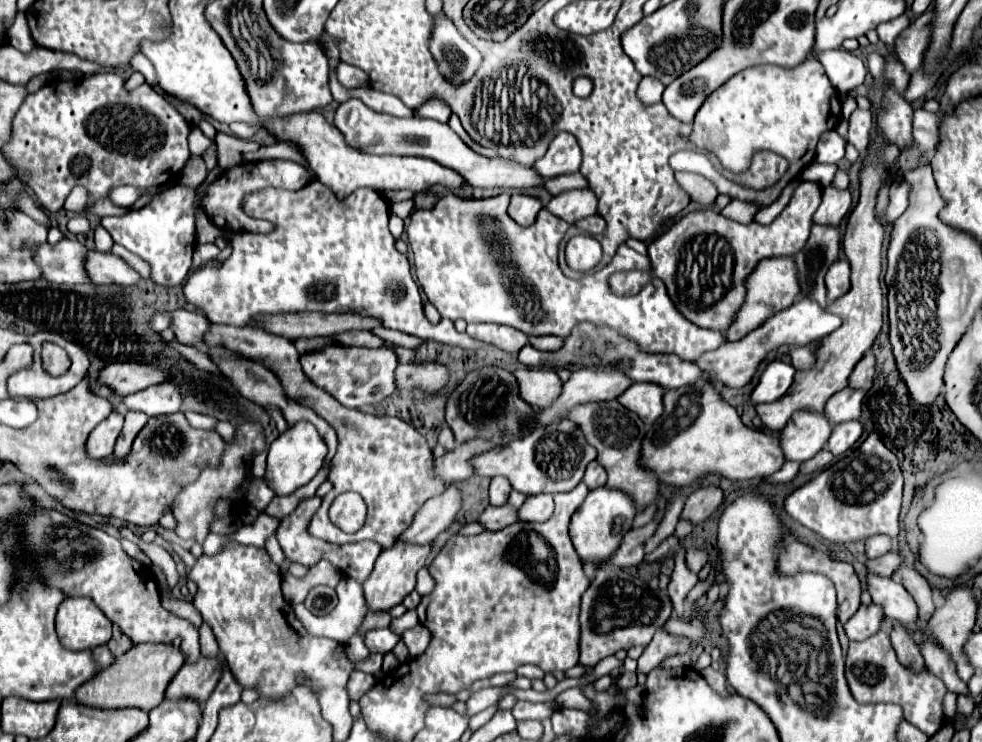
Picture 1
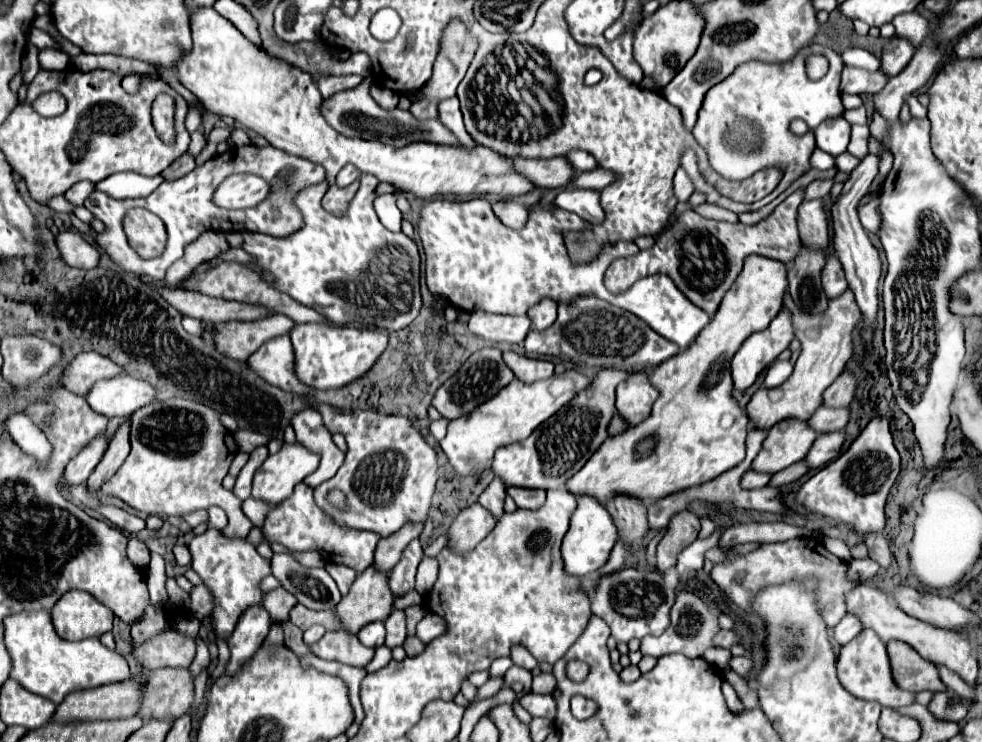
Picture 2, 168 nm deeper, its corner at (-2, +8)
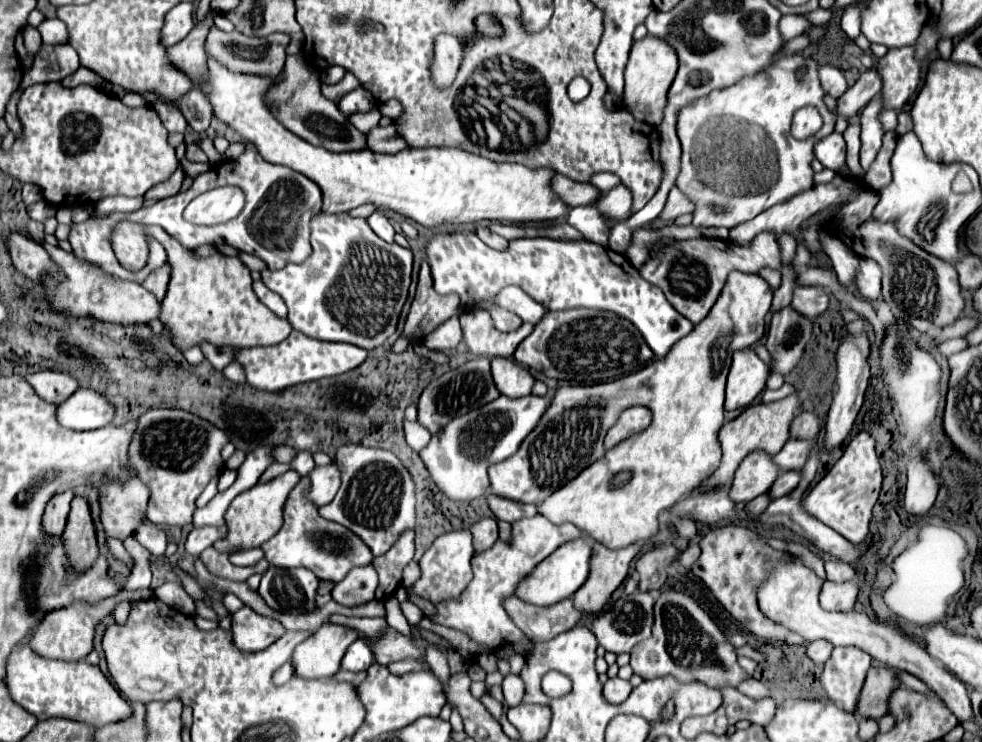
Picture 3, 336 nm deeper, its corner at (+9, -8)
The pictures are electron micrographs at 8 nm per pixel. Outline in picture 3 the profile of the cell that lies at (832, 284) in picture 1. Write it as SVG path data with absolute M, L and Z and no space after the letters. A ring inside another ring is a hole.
M796 286L790 306L806 318L816 318L828 308L828 292L820 286Z

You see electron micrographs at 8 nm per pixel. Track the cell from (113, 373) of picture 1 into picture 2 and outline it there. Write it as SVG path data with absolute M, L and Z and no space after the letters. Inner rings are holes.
M83 352L69 364L63 376L63 386L73 394L87 396L95 382L109 380L121 374L125 374L125 368L115 364L107 356L101 356L97 352Z

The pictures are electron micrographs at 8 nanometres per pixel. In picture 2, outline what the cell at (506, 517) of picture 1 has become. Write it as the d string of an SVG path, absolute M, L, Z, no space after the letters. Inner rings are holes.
M473 504L465 508L447 530L449 546L457 552L469 552L495 528L495 524L497 518L487 508Z

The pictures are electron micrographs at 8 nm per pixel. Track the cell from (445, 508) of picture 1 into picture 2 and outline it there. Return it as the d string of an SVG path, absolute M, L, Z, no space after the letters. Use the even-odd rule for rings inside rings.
M409 522L395 534L381 538L377 544L377 552L375 552L375 566L383 570L393 568L401 560L401 554L407 548L407 544L421 536L423 528L425 528L425 522L417 522L417 524Z

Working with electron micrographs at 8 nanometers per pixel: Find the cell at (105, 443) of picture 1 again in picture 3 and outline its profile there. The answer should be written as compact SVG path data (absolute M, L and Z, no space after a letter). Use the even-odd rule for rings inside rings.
M68 490L68 492L62 492L60 496L54 496L48 502L44 518L42 518L42 526L48 536L62 536L72 498L74 498L74 494L72 494L72 490Z

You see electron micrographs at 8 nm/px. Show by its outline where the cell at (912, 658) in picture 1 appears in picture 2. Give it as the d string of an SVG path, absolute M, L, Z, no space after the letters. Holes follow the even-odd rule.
M901 640L887 642L887 652L891 660L891 672L895 682L901 688L921 692L921 690L935 690L945 692L945 684L939 680L937 666L925 658L921 658L909 644Z

